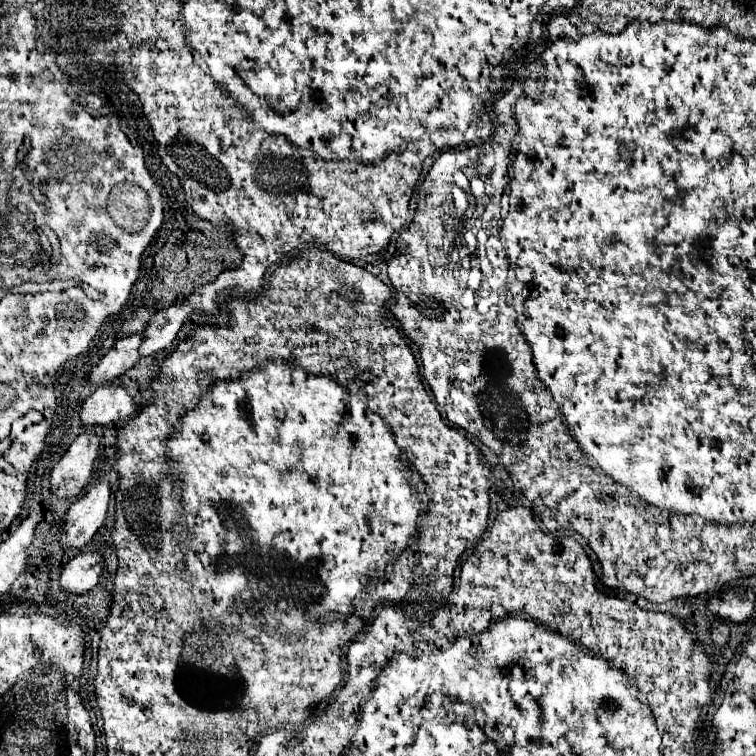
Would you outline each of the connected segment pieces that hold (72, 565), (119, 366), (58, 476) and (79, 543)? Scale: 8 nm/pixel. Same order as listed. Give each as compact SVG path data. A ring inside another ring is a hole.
M82 551L78 557L72 557L60 575L60 585L64 591L82 595L94 589L104 571L104 557L96 551Z
M134 333L130 337L120 339L90 371L88 379L92 383L106 383L124 375L140 361L140 353L138 353L140 345L142 345L142 333Z
M92 427L82 429L82 433L72 441L66 455L56 463L50 475L50 491L58 499L68 499L80 495L92 475L92 465L98 455L100 439Z
M94 479L86 495L78 497L78 501L70 505L60 543L76 549L84 547L94 537L94 533L104 525L108 503L110 503L110 485L106 481Z

